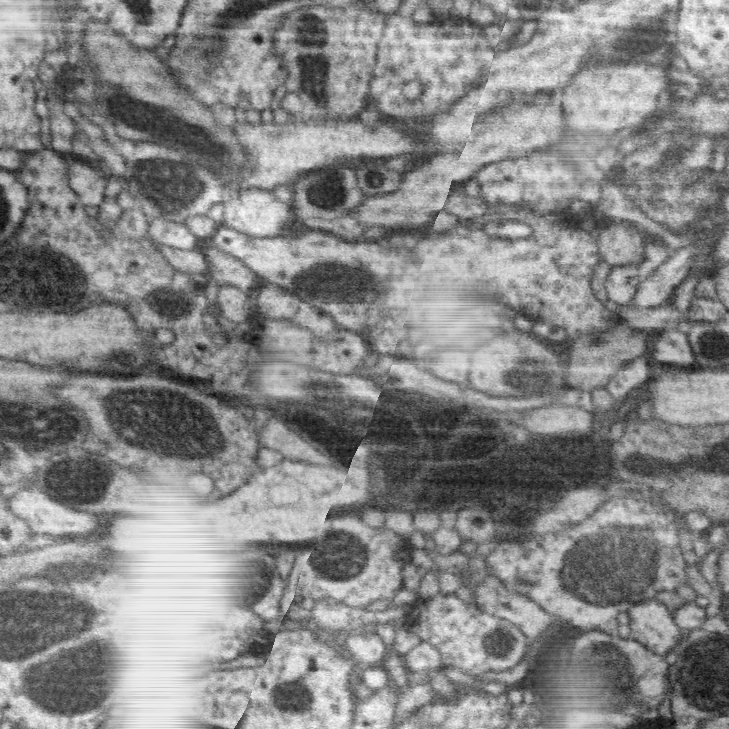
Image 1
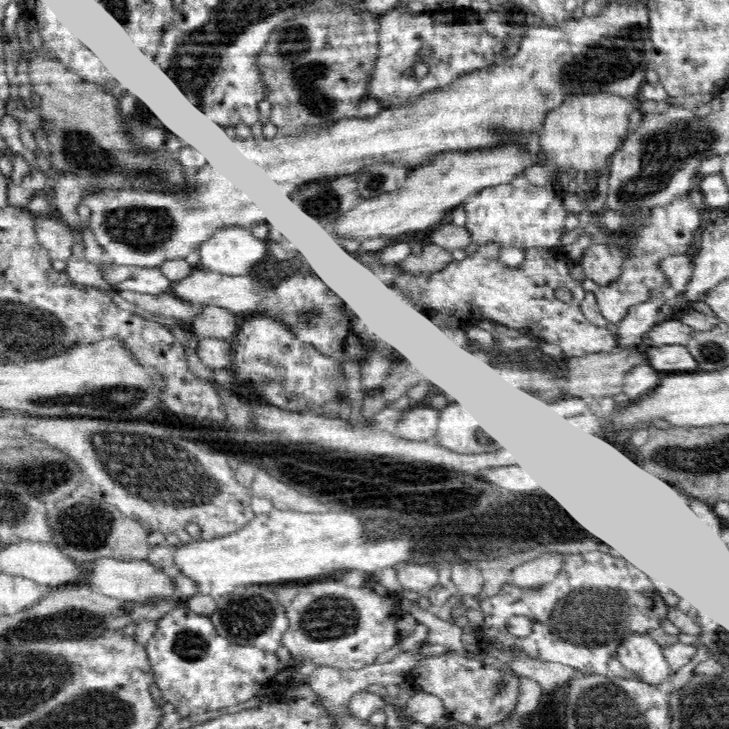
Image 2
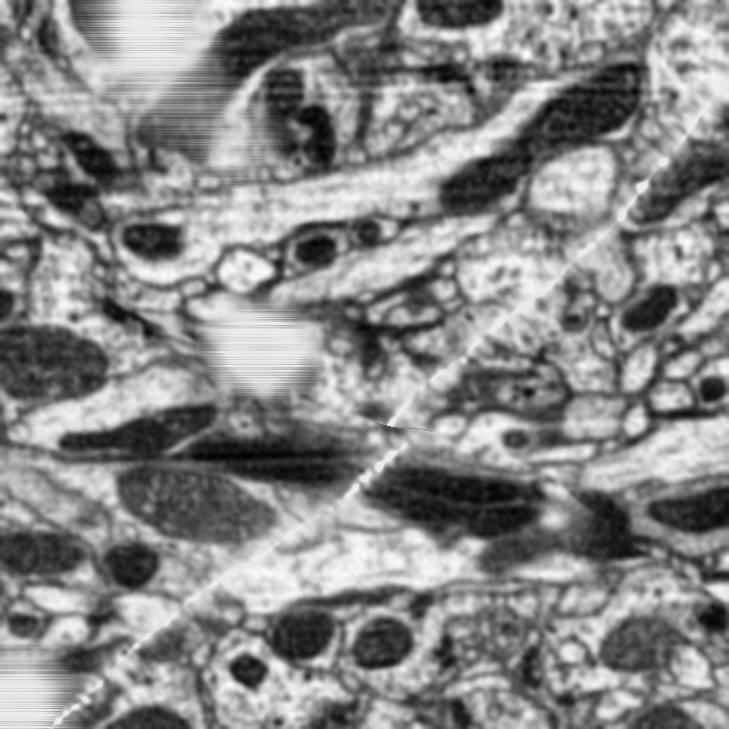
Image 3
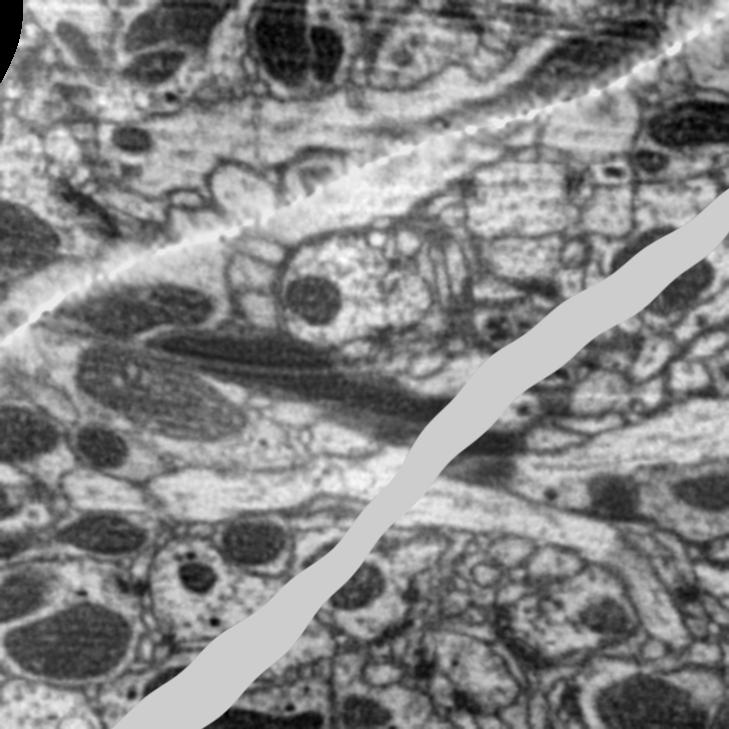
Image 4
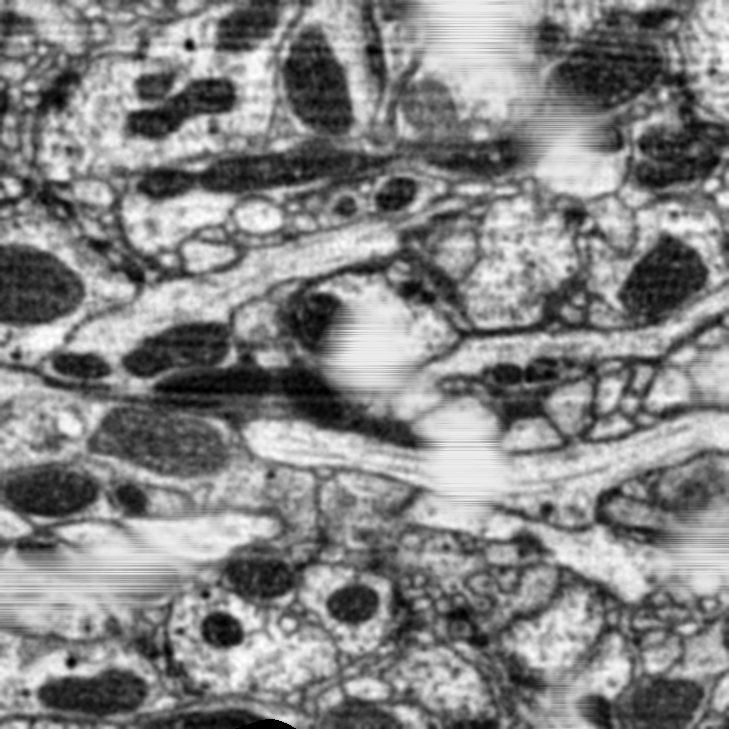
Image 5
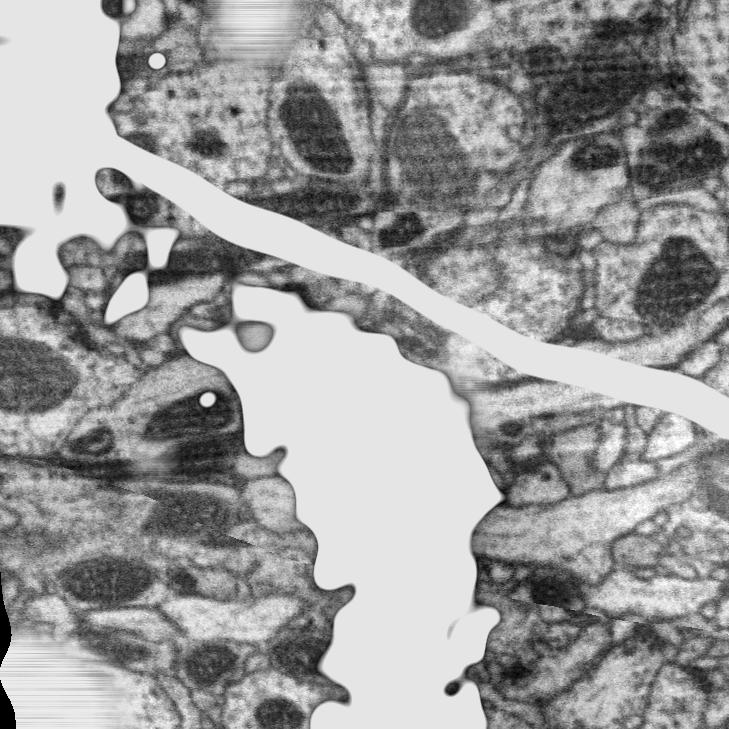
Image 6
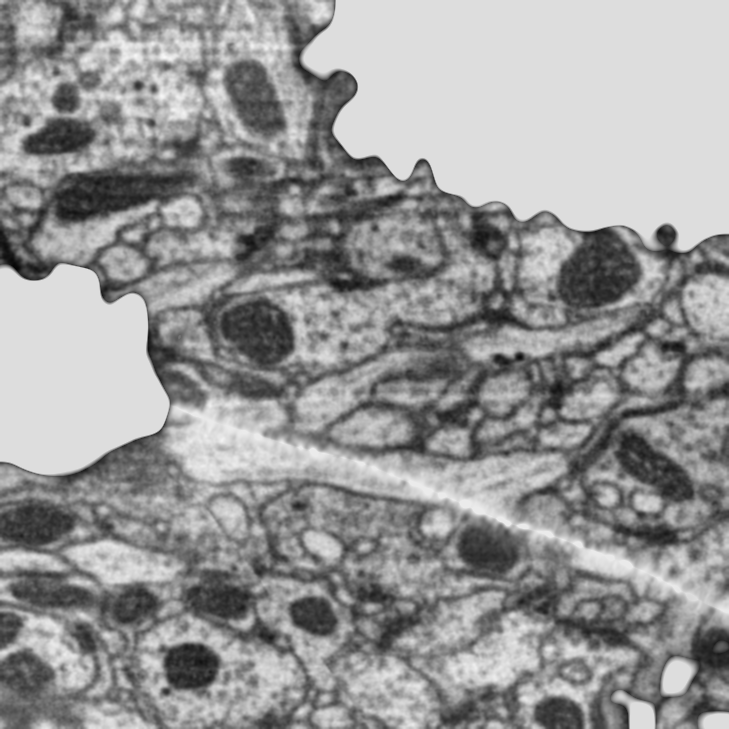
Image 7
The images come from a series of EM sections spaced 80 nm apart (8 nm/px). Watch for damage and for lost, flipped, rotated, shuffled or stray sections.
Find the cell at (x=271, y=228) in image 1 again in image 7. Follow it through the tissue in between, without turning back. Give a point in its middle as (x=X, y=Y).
(x=182, y=212)

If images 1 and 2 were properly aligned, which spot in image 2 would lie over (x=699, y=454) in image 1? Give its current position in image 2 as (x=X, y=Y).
(x=725, y=443)

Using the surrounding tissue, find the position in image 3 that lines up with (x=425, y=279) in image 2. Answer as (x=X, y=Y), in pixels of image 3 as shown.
(x=419, y=324)

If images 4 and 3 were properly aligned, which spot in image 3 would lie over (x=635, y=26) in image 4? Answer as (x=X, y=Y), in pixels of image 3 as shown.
(x=613, y=72)

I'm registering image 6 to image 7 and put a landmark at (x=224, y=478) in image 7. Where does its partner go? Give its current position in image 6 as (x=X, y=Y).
(x=289, y=533)

